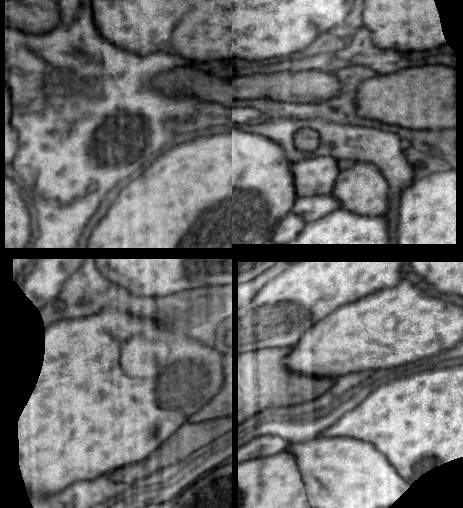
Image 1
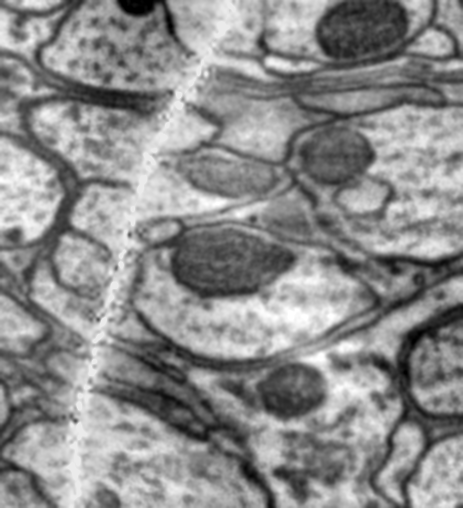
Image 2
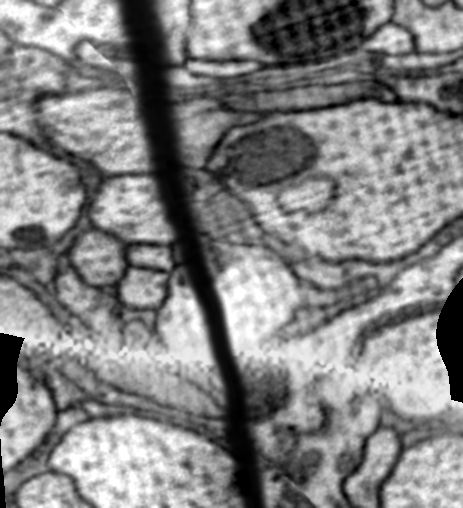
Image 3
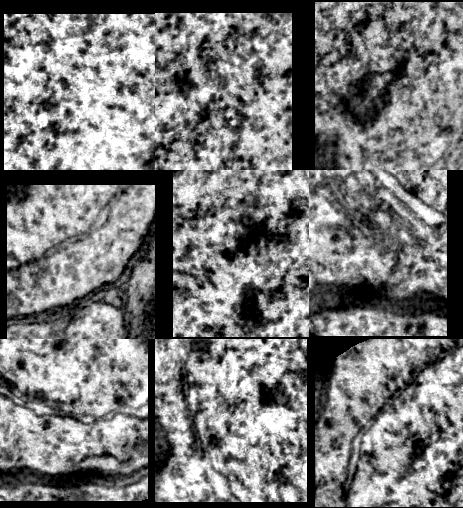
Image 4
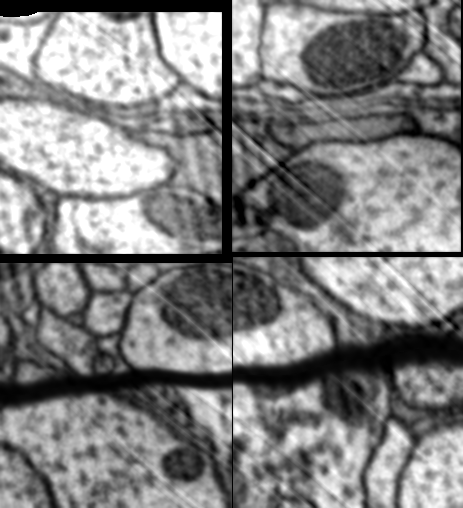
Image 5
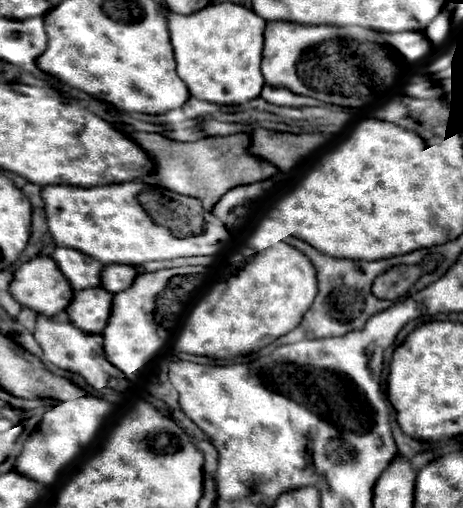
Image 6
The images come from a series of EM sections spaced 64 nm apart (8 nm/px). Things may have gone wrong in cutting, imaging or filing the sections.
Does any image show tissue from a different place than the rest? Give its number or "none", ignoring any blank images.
4

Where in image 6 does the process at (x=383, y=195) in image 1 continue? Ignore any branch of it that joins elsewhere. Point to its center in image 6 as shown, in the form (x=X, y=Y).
(x=41, y=288)

